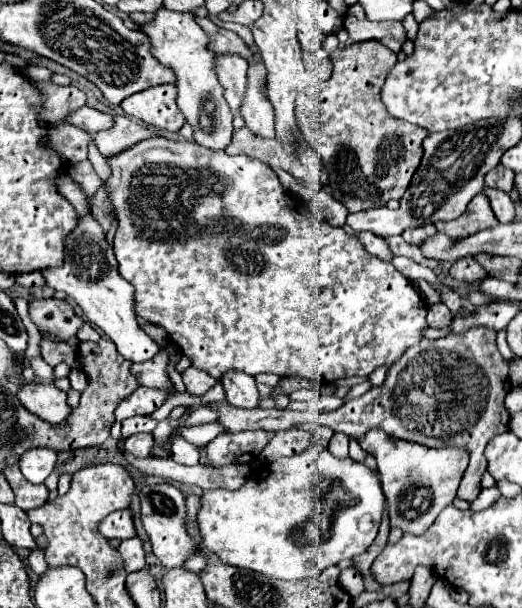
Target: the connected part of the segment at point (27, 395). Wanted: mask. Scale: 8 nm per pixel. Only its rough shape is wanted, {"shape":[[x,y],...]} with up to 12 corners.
{"shape":[[25,384],[17,398],[49,424],[71,412],[67,394],[53,384]]}

